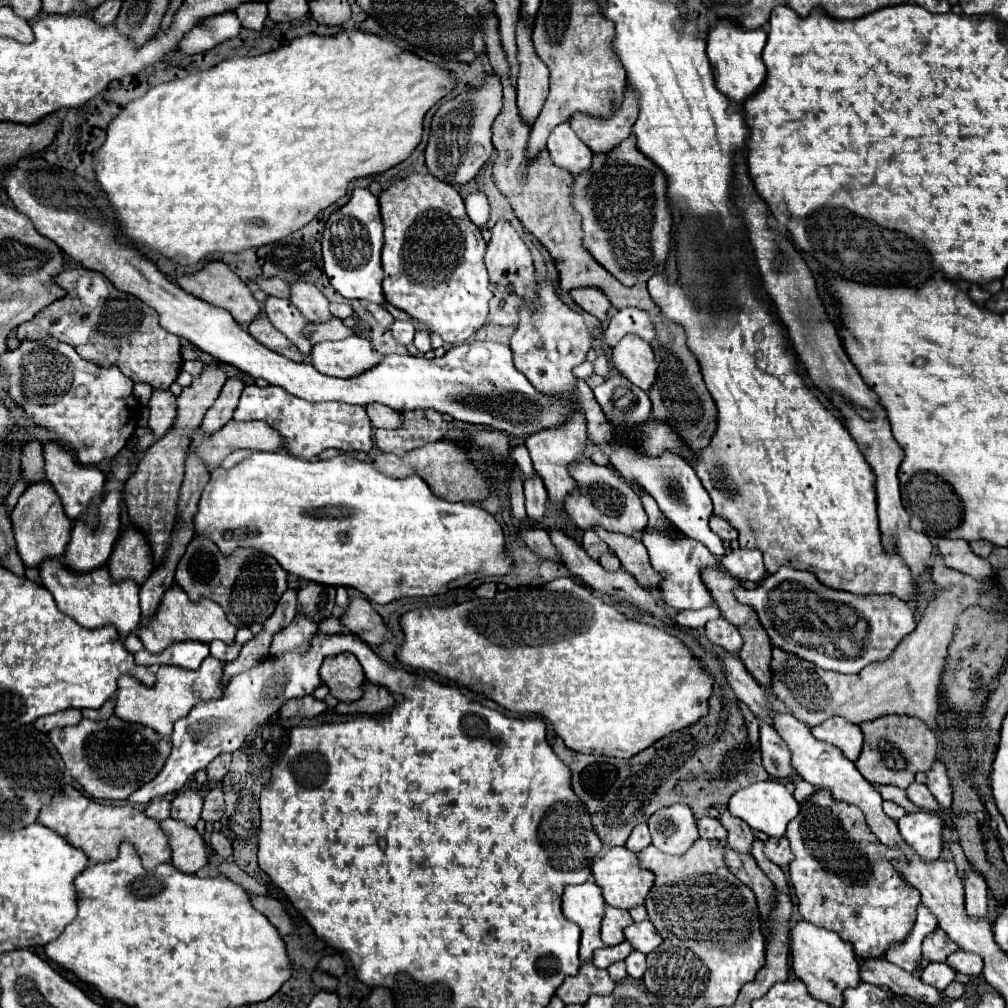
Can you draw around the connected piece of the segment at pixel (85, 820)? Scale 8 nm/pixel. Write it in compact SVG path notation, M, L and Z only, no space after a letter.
M67 786L63 792L55 794L51 804L41 808L37 822L55 830L57 834L61 834L71 846L77 846L79 850L83 850L91 864L107 862L107 860L115 858L119 842L131 842L141 858L143 868L147 868L147 870L153 870L157 864L163 864L171 858L171 848L169 848L167 838L161 832L157 820L147 818L141 810L137 810L129 804L127 806L97 804L97 802L89 800L87 796L83 796L79 790L75 790L73 786L71 788Z

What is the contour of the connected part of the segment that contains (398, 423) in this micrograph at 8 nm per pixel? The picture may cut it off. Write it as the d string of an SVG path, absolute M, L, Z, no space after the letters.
M369 404L365 406L369 420L375 428L401 428L403 420L401 420L401 412L387 408L385 404Z

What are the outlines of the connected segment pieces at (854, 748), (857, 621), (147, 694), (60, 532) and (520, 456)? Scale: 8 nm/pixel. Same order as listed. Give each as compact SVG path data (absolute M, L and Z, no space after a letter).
M829 718L827 722L813 728L813 736L839 748L851 762L855 762L861 754L863 734L857 724L851 724L845 718Z
M779 568L775 574L767 576L763 580L763 584L759 584L753 590L739 588L737 598L743 604L751 604L755 608L773 646L779 646L791 654L807 658L823 670L835 670L835 672L843 672L843 674L859 672L871 662L885 660L897 648L897 644L903 640L903 636L915 628L913 610L893 594L857 596L851 592L829 588L815 574L799 572L793 568Z
M205 658L199 670L179 670L175 666L159 666L155 672L155 686L147 688L139 684L131 676L121 676L117 680L117 706L115 716L125 722L135 722L141 726L151 726L161 738L169 738L173 732L173 724L187 716L191 708L195 708L199 702L215 700L223 694L221 686L221 674L223 664L215 662L215 658Z
M43 482L43 484L29 486L21 494L15 510L11 512L11 522L13 522L17 552L21 556L21 562L25 564L25 568L39 568L39 564L43 560L63 556L63 550L71 538L73 522L65 518L59 496L55 494L55 490L49 484Z
M524 444L515 447L511 453L511 456L525 477L530 477L534 474L535 471L532 461Z

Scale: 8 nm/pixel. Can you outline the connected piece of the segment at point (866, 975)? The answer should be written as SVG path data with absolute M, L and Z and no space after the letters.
M869 958L859 964L859 976L867 984L875 986L887 986L895 994L911 996L919 1002L935 1004L941 1000L941 994L933 988L921 982L917 974L907 974L903 968L887 962L887 958Z

